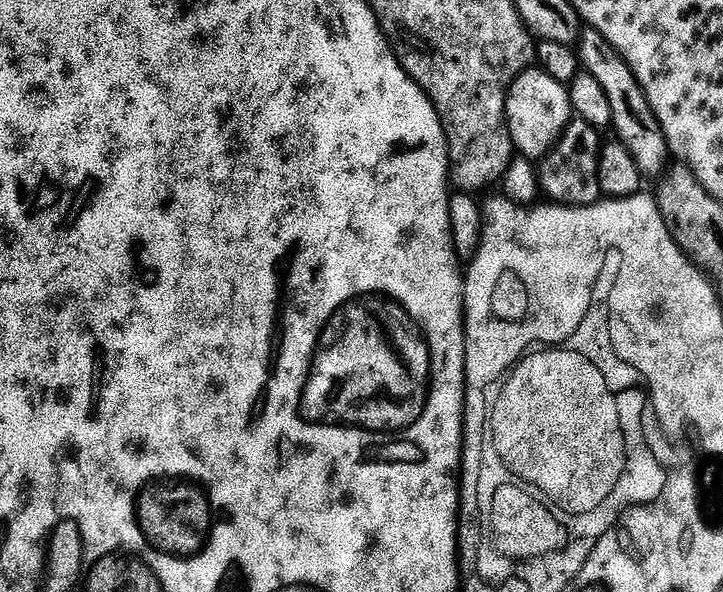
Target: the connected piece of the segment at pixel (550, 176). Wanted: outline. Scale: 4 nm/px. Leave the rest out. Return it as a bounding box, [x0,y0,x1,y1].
[538,118,601,206]

